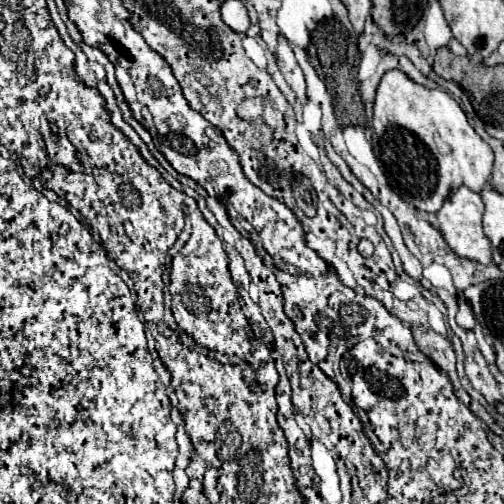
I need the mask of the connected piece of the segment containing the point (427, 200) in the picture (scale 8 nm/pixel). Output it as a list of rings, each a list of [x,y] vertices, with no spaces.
[[[390,70],[384,74],[374,102],[374,136],[372,148],[376,160],[386,174],[392,188],[414,208],[424,212],[438,212],[444,204],[444,198],[458,190],[460,186],[468,186],[474,192],[482,192],[492,176],[494,154],[490,146],[474,132],[468,124],[466,114],[452,100],[452,96],[444,90],[428,90],[416,82],[412,82],[400,70]]]

